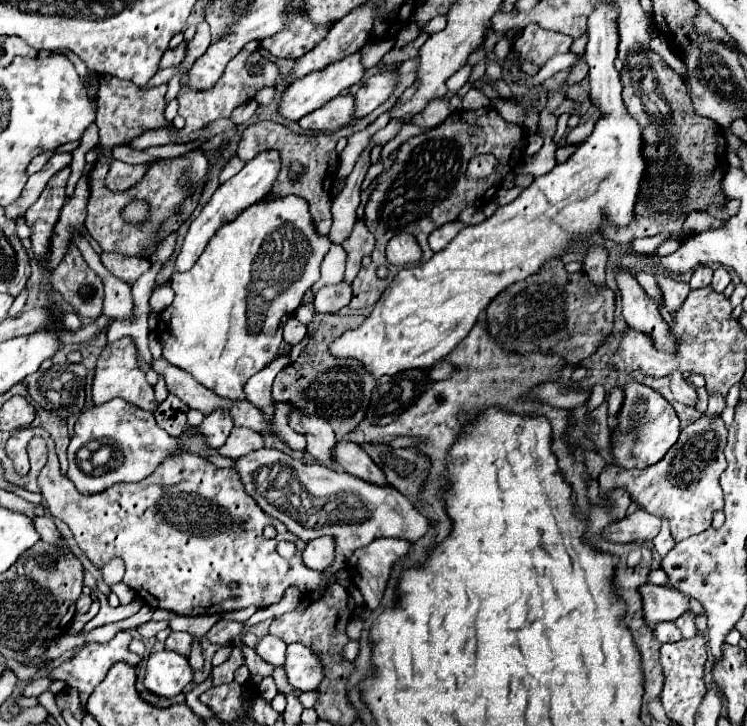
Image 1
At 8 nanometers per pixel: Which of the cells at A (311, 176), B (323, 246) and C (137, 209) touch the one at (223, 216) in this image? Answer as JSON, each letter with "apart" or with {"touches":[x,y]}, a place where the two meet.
{"A":{"touches":[281,164]},"B":{"touches":[216,231]},"C":"apart"}

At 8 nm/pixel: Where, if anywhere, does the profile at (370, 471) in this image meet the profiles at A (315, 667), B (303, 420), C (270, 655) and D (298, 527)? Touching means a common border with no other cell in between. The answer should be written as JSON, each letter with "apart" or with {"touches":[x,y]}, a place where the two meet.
{"A":"apart","B":{"touches":[333,452]},"C":"apart","D":{"touches":[360,478]}}

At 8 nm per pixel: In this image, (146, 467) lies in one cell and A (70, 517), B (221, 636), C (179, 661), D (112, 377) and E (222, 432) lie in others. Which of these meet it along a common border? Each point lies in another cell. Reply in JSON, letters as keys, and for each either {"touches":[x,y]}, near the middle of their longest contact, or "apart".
{"A":{"touches":[115,482]},"B":"apart","C":"apart","D":{"touches":[128,402]},"E":{"touches":[204,436]}}

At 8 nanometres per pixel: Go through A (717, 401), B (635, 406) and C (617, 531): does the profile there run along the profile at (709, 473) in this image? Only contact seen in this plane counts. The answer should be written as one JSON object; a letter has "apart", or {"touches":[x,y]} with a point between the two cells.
{"A":{"touches":[712,418]},"B":{"touches":[651,464]},"C":{"touches":[650,513]}}

